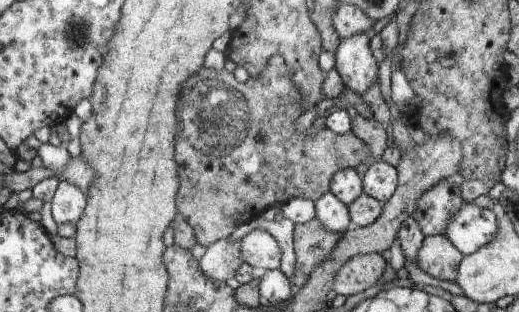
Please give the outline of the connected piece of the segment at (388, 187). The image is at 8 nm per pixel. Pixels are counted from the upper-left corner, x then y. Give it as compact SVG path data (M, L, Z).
M374 159L363 175L362 186L365 194L384 205L397 188L397 170L383 160Z

